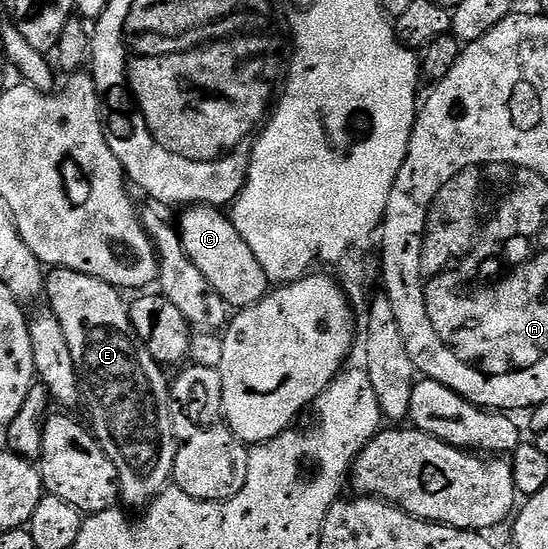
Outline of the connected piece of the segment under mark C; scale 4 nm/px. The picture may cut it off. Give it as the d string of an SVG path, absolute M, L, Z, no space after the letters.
M191 205L181 211L182 219L176 222L178 235L182 238L184 252L204 272L204 280L225 300L227 307L245 308L254 306L266 297L268 279L264 268L252 256L252 248L244 244L244 236L236 232L233 222L219 207Z

